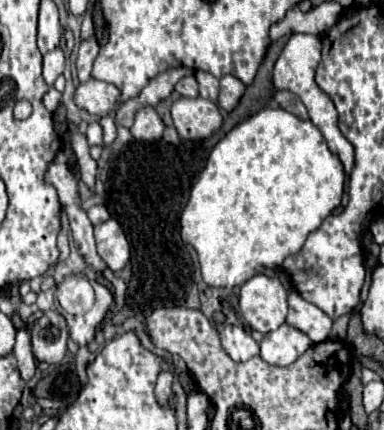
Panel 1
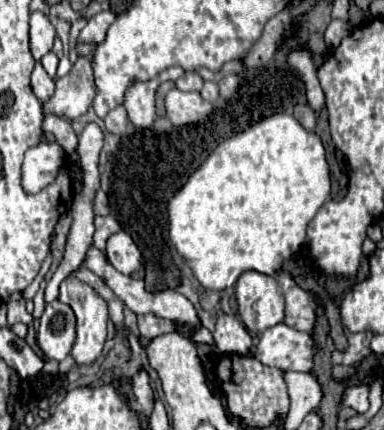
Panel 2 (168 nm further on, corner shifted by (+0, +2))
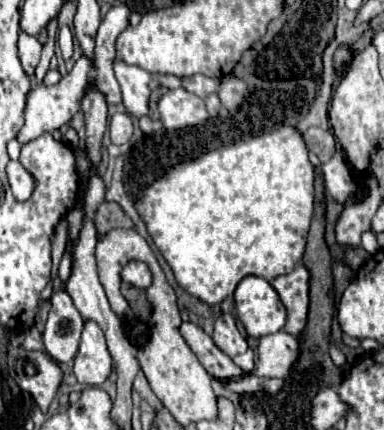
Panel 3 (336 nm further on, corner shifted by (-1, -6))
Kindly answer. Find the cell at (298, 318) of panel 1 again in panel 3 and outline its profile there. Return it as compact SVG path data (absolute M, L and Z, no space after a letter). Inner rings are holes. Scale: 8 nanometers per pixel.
M299 264L293 272L277 276L271 286L277 290L281 302L287 308L287 324L285 332L297 336L307 322L307 306L309 306L309 270Z

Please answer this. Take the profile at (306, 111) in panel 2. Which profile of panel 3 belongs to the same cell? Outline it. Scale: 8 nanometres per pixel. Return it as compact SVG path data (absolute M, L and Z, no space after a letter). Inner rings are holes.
M309 128L307 132L303 132L303 138L307 148L313 150L321 162L327 162L333 156L335 138L331 132L323 132L321 128Z

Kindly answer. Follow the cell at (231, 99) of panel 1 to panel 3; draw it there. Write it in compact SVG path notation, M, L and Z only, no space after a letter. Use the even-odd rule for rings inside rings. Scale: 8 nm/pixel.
M227 76L227 78L221 80L221 86L219 86L219 92L217 92L217 94L219 94L221 104L223 104L229 112L233 112L233 110L237 110L239 104L243 102L245 92L247 92L247 86L245 86L243 80L239 80L239 78L235 78L235 76Z

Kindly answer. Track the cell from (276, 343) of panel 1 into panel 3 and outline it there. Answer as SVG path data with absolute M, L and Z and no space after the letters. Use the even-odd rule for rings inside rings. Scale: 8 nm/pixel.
M287 332L263 336L257 348L257 370L253 374L265 378L285 378L297 356L297 340Z

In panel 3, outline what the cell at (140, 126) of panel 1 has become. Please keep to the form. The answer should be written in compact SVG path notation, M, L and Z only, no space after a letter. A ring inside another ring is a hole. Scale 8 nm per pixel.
M113 60L113 72L115 78L121 86L121 94L123 94L123 106L129 114L133 116L145 116L149 112L149 94L155 86L161 86L161 82L155 82L157 76L153 76L151 72L139 68L139 66L131 66L125 64L123 60Z

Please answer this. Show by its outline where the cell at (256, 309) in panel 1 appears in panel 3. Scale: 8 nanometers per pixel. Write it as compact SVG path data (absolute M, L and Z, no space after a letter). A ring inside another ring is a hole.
M245 276L235 290L235 312L245 332L253 338L261 338L283 330L285 308L275 288L259 278Z

